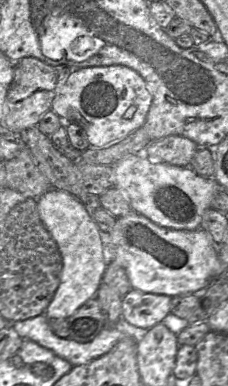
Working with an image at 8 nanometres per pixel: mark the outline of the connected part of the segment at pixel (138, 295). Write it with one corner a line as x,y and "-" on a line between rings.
132,288
122,298
122,317
134,326
149,329
171,314
171,298

